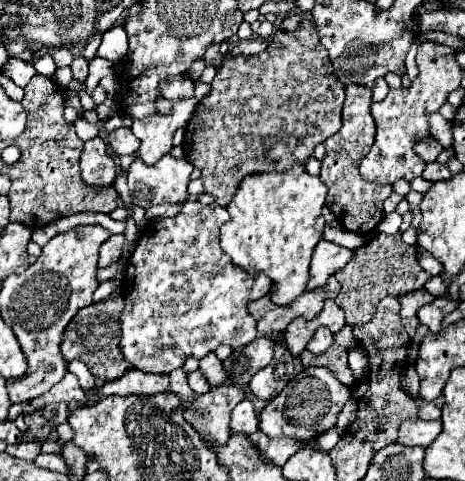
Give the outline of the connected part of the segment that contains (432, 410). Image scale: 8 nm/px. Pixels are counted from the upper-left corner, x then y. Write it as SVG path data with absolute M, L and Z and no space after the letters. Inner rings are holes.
M437 397L435 401L423 401L423 399L417 399L419 403L419 419L425 419L425 421L431 421L431 419L439 419L441 417L441 407L443 407L443 397Z

